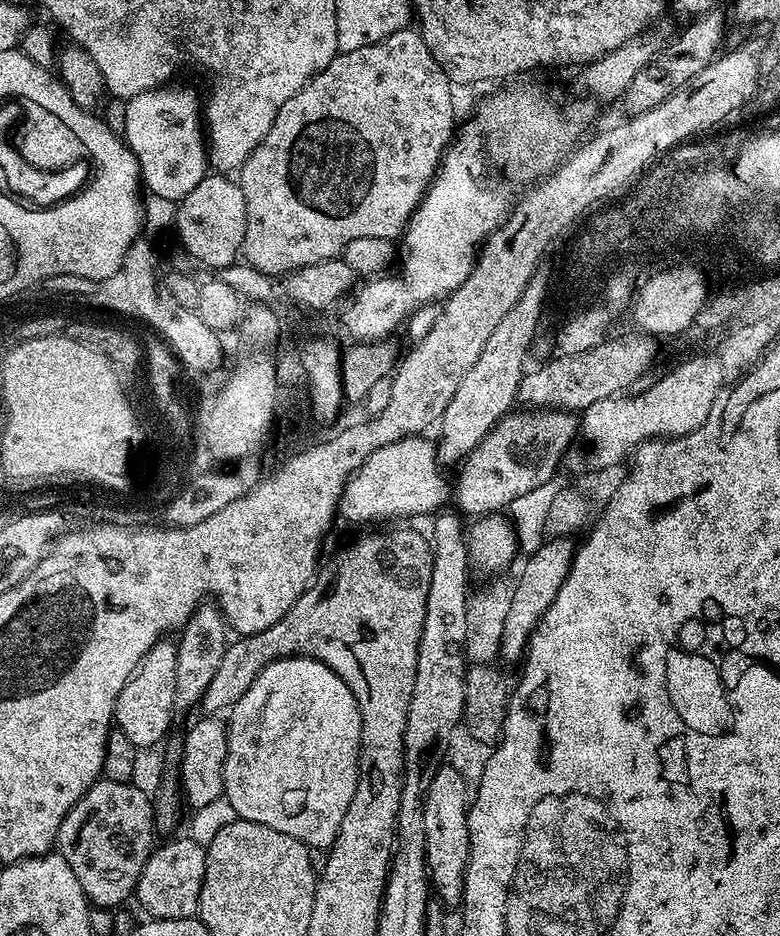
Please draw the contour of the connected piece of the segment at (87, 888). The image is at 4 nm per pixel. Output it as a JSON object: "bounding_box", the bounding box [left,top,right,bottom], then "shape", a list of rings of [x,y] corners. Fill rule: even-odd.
{"bounding_box":[58,778,154,909],"shape":[[[101,778],[95,784],[90,786],[90,790],[86,790],[86,794],[82,794],[82,798],[70,810],[70,814],[66,814],[66,818],[60,827],[60,835],[58,837],[58,851],[60,855],[66,858],[66,862],[70,866],[70,870],[74,870],[74,878],[78,878],[78,882],[82,886],[82,890],[88,895],[89,901],[97,908],[115,909],[115,904],[120,904],[124,899],[131,897],[136,890],[136,883],[142,874],[144,864],[148,860],[148,856],[152,853],[154,841],[152,841],[152,824],[154,825],[154,804],[148,796],[140,788],[135,788],[132,782],[116,782],[107,778]]]}

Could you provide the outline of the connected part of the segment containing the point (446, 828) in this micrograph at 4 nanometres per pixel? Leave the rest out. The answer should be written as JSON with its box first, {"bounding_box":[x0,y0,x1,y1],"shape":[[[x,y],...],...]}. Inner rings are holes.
{"bounding_box":[423,764,470,907],"shape":[[[443,764],[435,772],[434,781],[430,782],[430,790],[427,792],[426,806],[423,810],[423,822],[426,825],[424,831],[424,852],[427,858],[428,872],[431,887],[438,890],[437,897],[443,905],[450,907],[459,905],[464,897],[465,872],[469,862],[469,826],[468,803],[470,800],[470,788],[468,781],[451,764]]]}

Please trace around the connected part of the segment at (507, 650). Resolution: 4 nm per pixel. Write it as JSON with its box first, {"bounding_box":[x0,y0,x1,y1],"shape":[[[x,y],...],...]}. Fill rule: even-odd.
{"bounding_box":[500,536,574,661],"shape":[[[557,536],[545,539],[538,551],[531,553],[520,572],[520,581],[515,582],[509,602],[509,614],[502,629],[500,642],[501,657],[519,661],[525,655],[528,640],[540,617],[546,614],[550,602],[558,598],[558,590],[562,590],[562,582],[566,582],[566,574],[572,565],[574,544],[568,536]],[[520,656],[520,657],[519,657]]]}

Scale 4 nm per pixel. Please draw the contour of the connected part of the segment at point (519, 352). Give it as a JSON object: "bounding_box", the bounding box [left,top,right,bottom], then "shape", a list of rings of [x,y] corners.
{"bounding_box":[436,344,530,465],"shape":[[[486,344],[478,356],[478,362],[462,380],[450,405],[440,419],[441,440],[437,441],[436,457],[443,464],[457,465],[480,444],[482,438],[511,411],[517,401],[521,378],[526,370],[524,360],[530,350],[525,346]]]}

